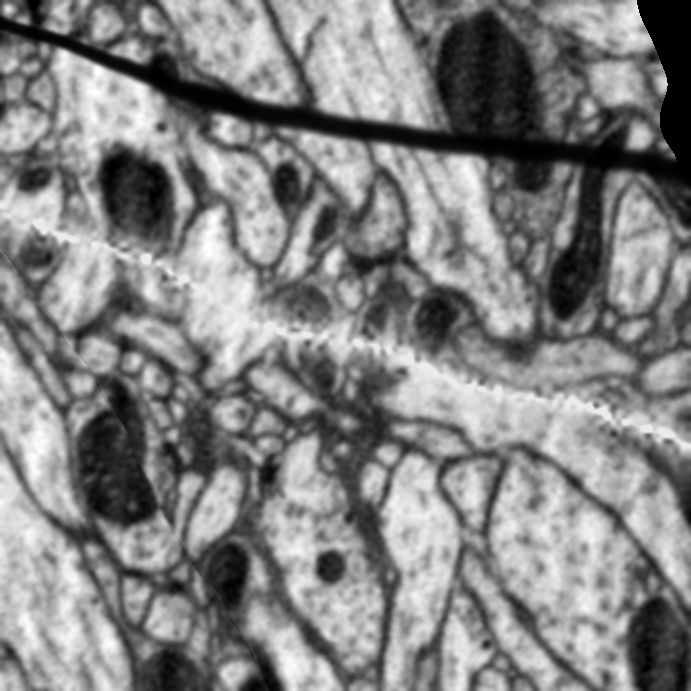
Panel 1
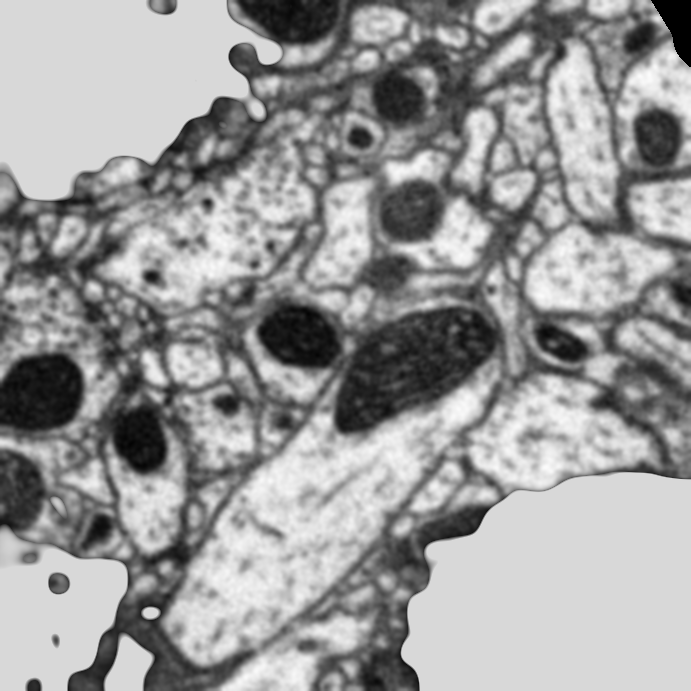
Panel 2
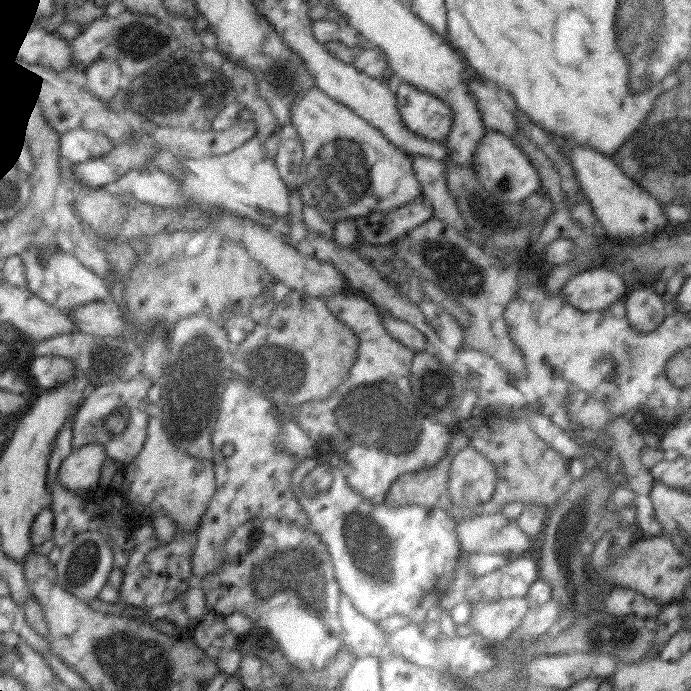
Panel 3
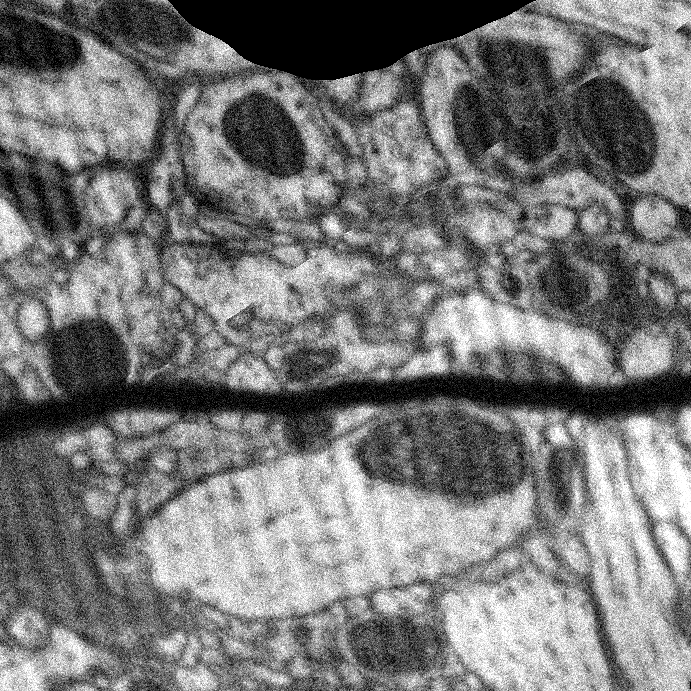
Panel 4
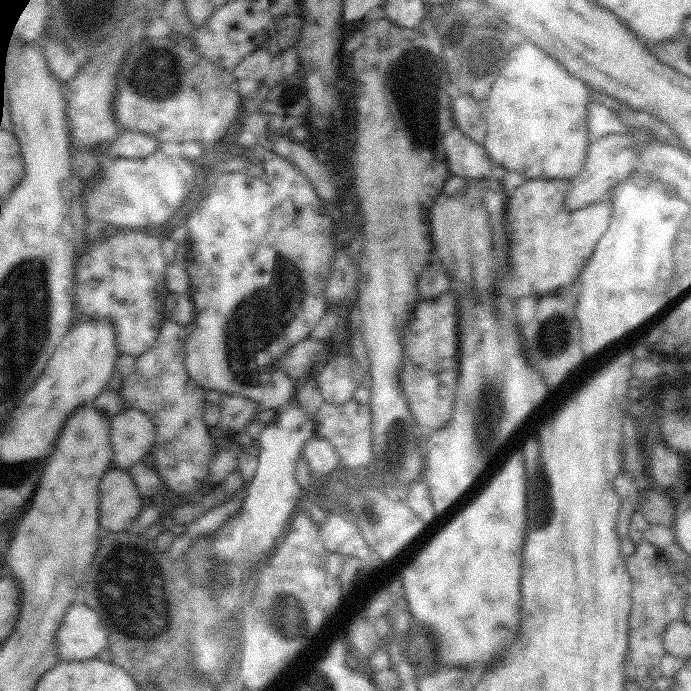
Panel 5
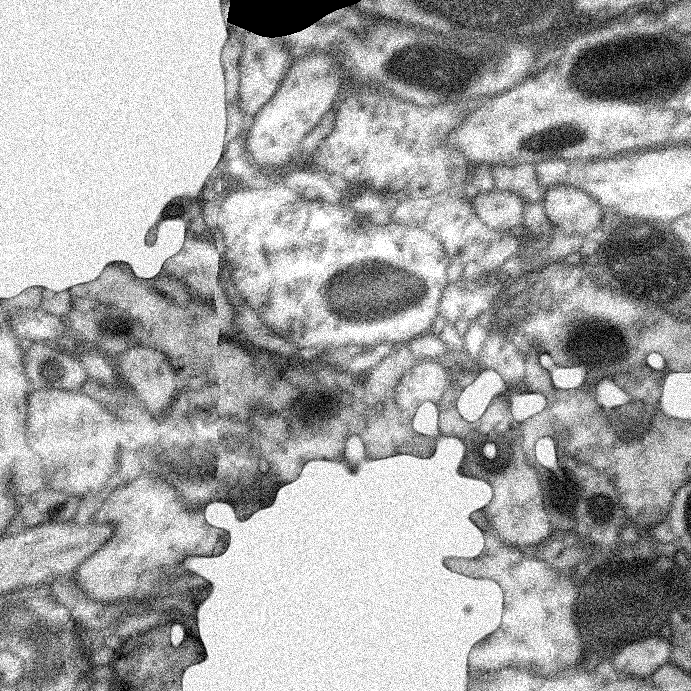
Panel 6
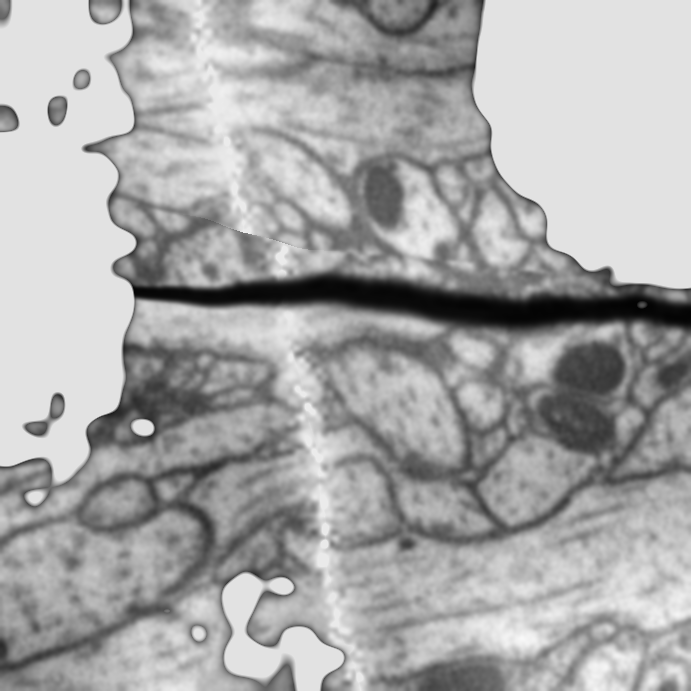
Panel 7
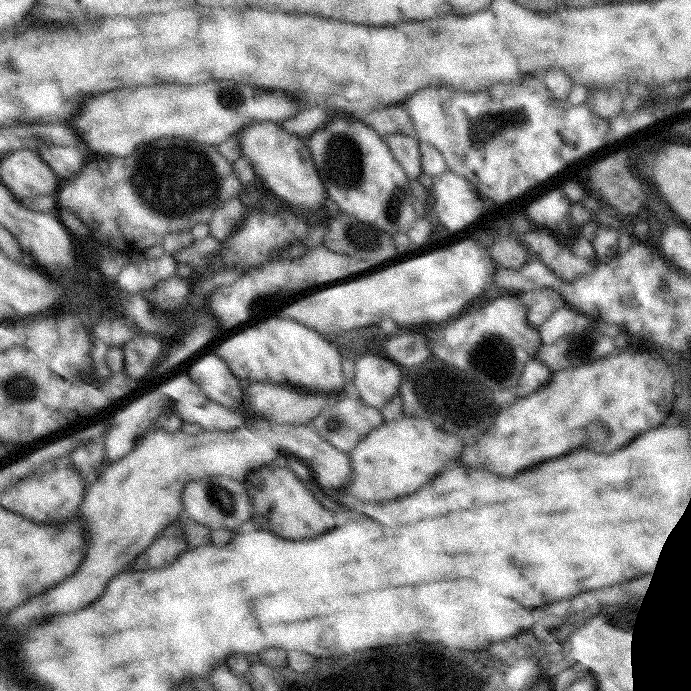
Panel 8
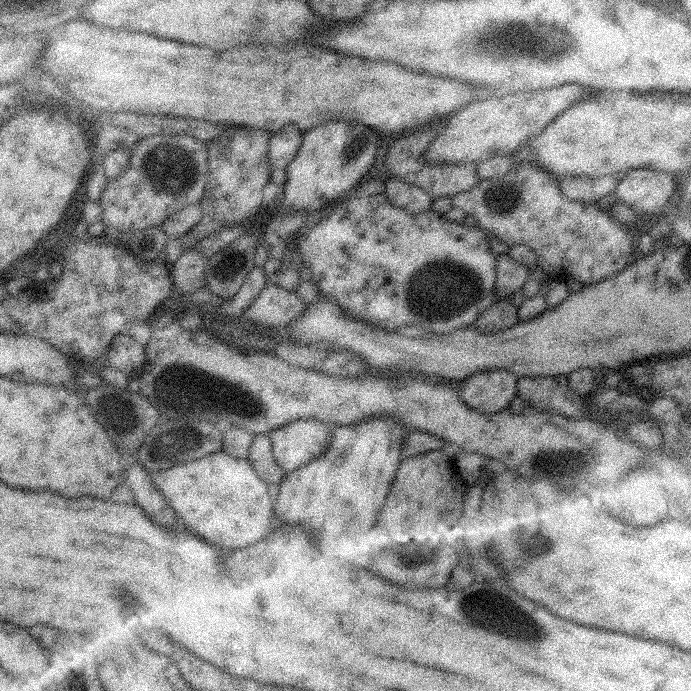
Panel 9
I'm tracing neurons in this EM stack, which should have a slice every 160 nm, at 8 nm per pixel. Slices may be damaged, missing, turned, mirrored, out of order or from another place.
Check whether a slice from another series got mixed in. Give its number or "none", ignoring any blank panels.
3

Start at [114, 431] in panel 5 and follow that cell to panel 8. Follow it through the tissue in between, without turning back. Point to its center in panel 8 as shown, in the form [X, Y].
[66, 161]

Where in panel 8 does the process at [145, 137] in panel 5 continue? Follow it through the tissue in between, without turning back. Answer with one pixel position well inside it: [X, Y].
[405, 150]

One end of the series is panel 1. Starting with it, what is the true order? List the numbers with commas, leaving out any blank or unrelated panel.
1, 8, 7, 9, 5, 6, 2, 4

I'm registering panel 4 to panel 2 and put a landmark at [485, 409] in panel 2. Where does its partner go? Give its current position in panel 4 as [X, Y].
[467, 544]

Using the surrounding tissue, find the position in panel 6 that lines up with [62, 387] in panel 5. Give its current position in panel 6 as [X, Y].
[493, 129]

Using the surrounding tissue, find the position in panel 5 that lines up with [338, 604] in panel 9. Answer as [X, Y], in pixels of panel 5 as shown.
[587, 297]

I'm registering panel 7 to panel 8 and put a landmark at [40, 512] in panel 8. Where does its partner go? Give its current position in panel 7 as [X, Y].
[108, 536]

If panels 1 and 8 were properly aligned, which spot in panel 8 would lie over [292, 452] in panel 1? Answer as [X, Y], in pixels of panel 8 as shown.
[94, 358]

